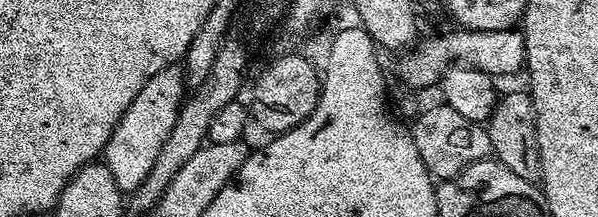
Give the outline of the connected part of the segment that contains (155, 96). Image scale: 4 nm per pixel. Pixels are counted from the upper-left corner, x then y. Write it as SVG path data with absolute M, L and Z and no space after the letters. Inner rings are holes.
M173 66L154 74L154 78L150 78L150 82L138 90L134 102L126 106L126 114L122 114L118 126L114 126L102 153L102 162L114 176L121 193L130 194L146 180L146 174L150 174L154 168L162 145L166 143L166 138L170 138L170 130L174 130L180 105L185 99L184 73L179 67Z

